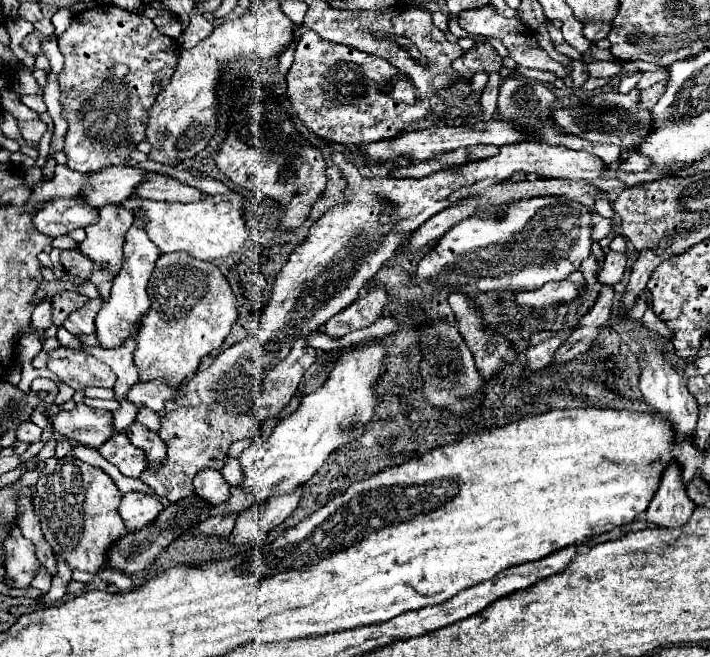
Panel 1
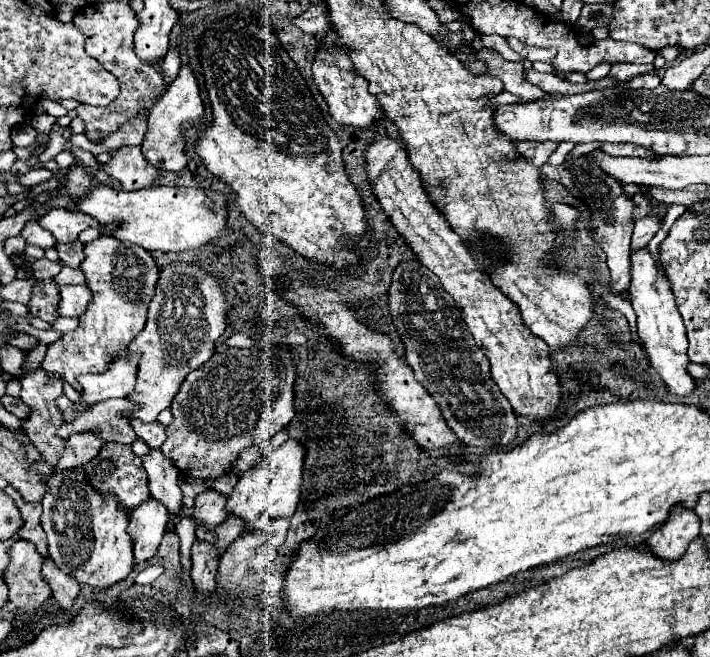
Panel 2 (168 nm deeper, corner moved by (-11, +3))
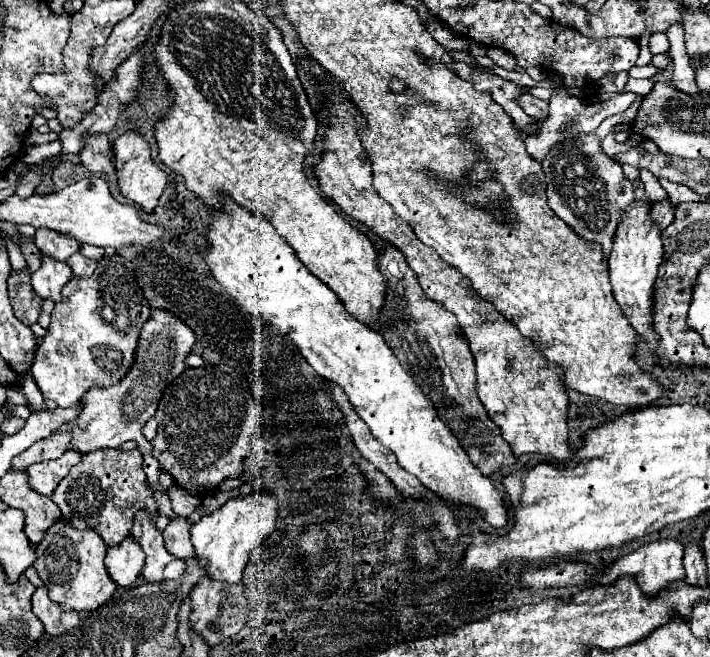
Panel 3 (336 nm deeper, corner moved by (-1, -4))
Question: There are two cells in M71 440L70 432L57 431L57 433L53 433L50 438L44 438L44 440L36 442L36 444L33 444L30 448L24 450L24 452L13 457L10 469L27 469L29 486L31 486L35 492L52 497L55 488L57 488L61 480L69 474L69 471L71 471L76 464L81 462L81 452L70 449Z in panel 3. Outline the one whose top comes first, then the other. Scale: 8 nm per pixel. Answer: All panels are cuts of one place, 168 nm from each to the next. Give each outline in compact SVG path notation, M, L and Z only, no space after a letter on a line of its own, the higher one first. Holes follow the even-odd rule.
M57 431L57 433L53 433L50 438L44 438L44 440L36 442L36 444L33 444L30 448L24 450L24 452L13 457L10 469L25 470L32 464L47 460L55 460L63 455L64 452L70 450L71 440L70 432Z
M75 449L64 452L55 460L32 464L27 468L29 486L40 494L52 497L55 488L69 474L76 464L81 462L82 454Z

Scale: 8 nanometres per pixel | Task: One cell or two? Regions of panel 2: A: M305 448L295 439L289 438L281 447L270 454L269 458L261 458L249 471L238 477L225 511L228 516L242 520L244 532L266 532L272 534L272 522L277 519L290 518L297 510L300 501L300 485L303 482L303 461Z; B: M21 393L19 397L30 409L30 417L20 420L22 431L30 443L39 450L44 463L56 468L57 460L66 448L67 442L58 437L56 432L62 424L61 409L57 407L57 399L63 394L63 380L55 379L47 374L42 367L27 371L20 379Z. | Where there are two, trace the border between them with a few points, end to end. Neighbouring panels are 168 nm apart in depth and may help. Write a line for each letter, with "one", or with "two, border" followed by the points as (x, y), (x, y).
A: one
B: one

